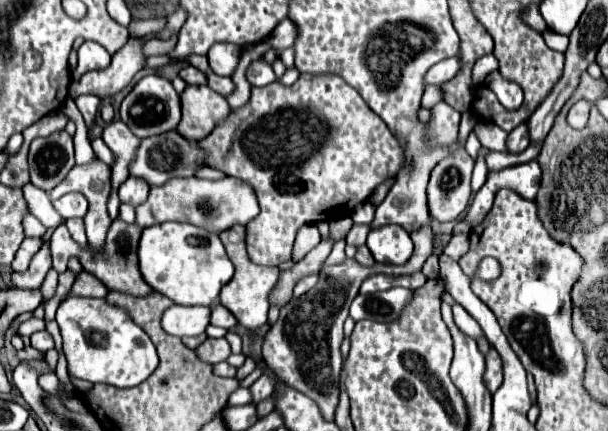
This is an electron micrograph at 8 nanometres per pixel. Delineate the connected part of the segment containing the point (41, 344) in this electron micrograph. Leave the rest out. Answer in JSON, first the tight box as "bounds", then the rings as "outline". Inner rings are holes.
{"bounds":[31,330,55,352],"outline":[[[41,330],[41,332],[31,334],[31,346],[37,348],[37,350],[41,350],[41,352],[47,352],[47,350],[51,350],[55,344],[53,344],[51,334],[49,334],[47,330]]]}

